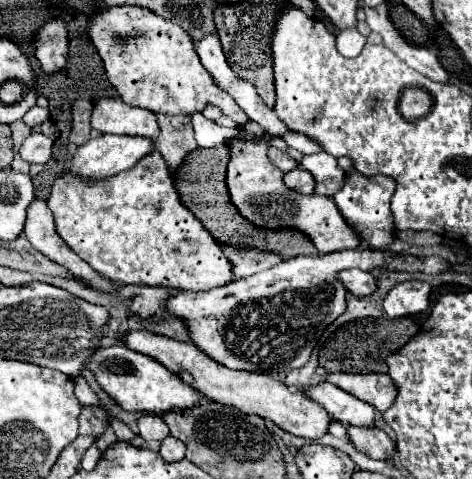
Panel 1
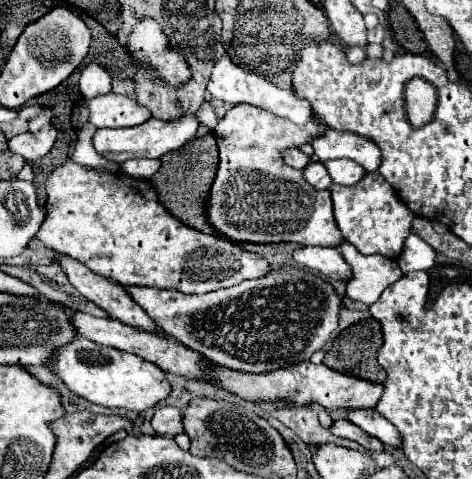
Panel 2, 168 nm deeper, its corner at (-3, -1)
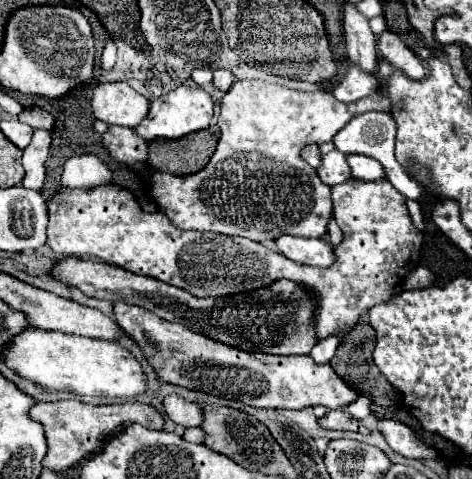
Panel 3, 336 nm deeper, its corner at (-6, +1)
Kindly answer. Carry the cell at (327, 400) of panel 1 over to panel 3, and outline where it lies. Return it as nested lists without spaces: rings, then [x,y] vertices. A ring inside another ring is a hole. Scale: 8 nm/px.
[[[378,420],[378,430],[384,434],[390,448],[406,458],[416,458],[416,460],[438,458],[438,452],[434,448],[428,448],[422,440],[418,440],[412,428],[408,428],[398,420]]]

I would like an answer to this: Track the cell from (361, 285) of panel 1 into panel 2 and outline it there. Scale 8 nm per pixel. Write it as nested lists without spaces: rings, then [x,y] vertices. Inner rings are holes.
[[[299,248],[293,254],[293,260],[299,266],[321,272],[327,278],[349,282],[353,278],[351,266],[343,260],[343,256],[335,248]]]

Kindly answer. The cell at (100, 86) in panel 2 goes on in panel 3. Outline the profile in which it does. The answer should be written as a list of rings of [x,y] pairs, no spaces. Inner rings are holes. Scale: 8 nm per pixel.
[[[108,40],[106,46],[104,46],[104,52],[102,52],[102,62],[100,62],[100,66],[102,66],[104,70],[110,70],[114,62],[116,62],[116,44],[114,44],[114,40]]]

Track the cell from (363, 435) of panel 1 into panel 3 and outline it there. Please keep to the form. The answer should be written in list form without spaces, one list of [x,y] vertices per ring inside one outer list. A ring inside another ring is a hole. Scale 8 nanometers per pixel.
[[[340,408],[338,410],[330,410],[326,416],[322,416],[318,420],[318,424],[322,428],[328,428],[328,430],[352,430],[352,432],[360,432],[360,434],[368,434],[370,432],[356,418],[352,418],[350,414],[346,414]]]

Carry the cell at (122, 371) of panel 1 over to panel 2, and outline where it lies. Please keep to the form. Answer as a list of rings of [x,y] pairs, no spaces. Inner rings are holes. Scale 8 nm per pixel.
[[[79,336],[75,344],[65,346],[55,356],[55,362],[49,362],[47,366],[59,378],[63,378],[63,382],[77,396],[83,396],[107,408],[125,408],[139,414],[161,404],[171,394],[171,384],[159,366],[143,360],[141,356],[135,356],[111,346],[101,346],[83,336]]]

